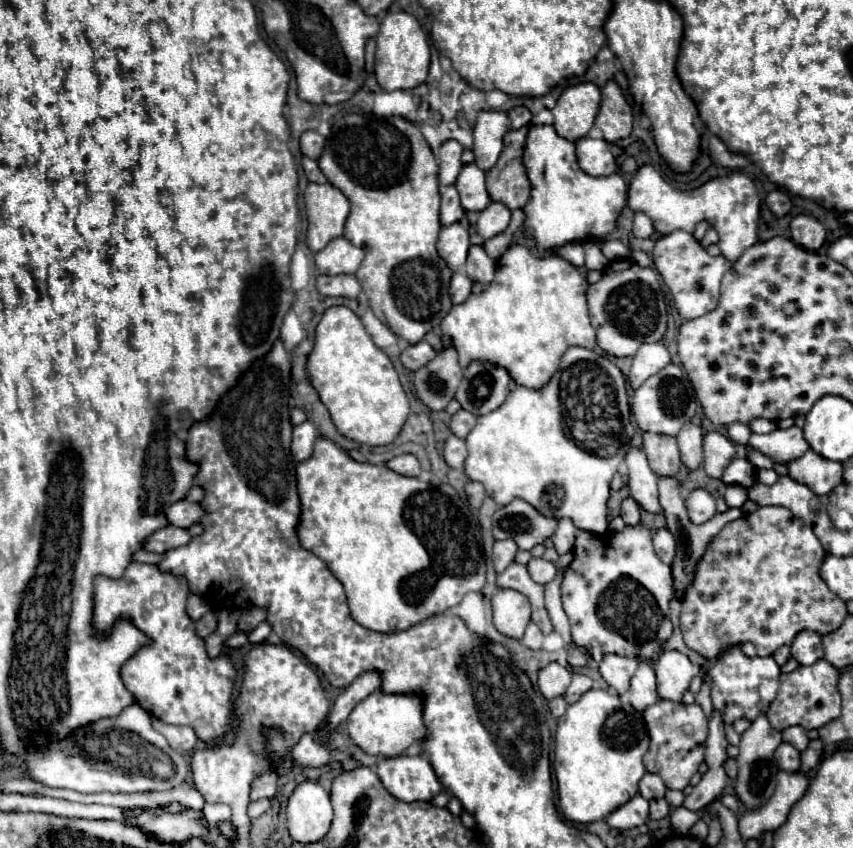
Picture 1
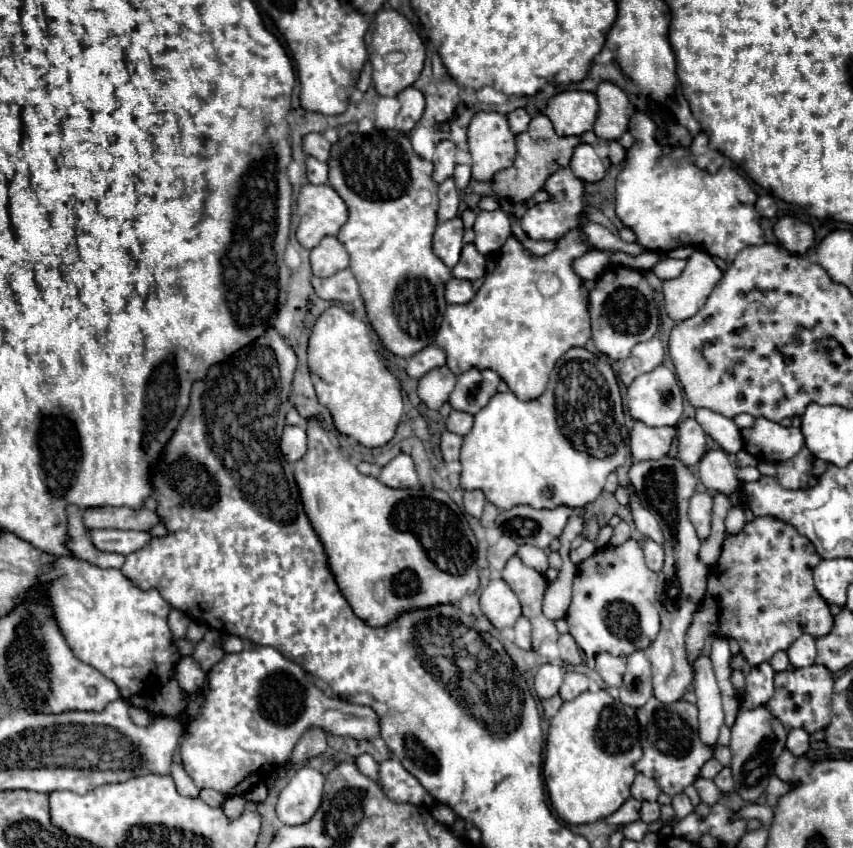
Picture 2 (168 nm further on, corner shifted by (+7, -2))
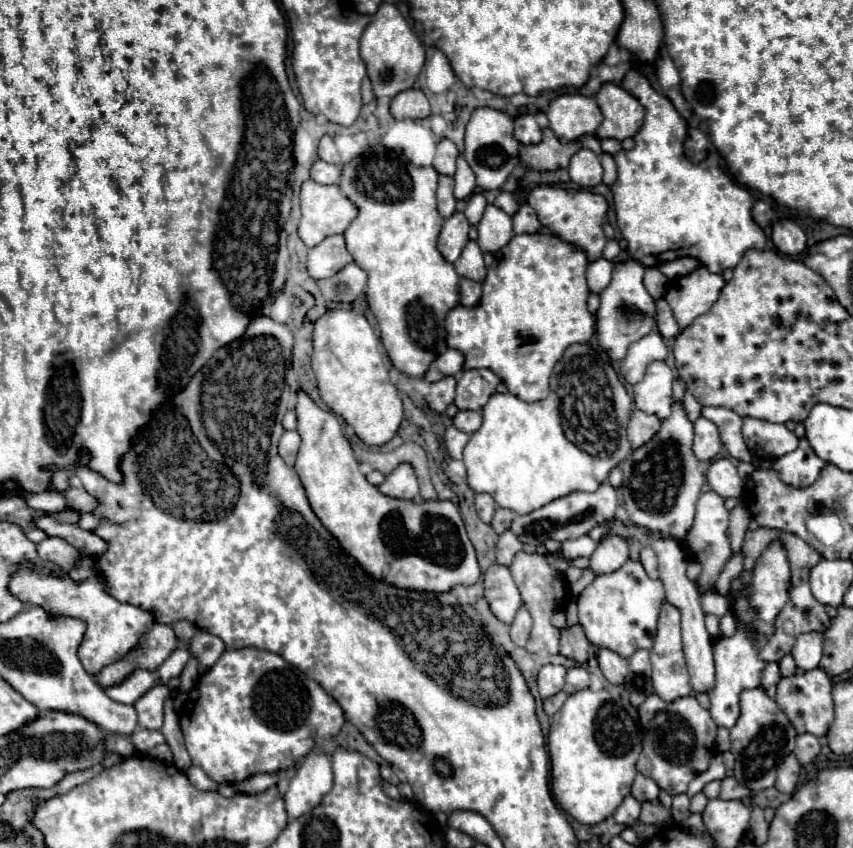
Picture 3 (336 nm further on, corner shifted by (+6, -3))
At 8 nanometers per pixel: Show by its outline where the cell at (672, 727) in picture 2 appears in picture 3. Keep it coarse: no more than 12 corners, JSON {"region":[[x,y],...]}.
{"region":[[695,697],[639,705],[637,771],[669,795],[707,771],[717,725]]}

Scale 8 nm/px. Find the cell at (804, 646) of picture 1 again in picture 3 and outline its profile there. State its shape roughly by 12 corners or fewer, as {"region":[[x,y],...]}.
{"region":[[803,633],[793,651],[799,669],[809,671],[823,655],[823,635]]}

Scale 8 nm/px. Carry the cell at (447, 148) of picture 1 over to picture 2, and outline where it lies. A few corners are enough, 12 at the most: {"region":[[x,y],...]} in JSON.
{"region":[[436,146],[434,182],[444,182],[456,166],[456,146]]}

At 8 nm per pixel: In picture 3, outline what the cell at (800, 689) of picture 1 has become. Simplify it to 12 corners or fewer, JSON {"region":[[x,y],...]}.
{"region":[[821,669],[783,677],[777,703],[797,733],[827,735],[831,679]]}

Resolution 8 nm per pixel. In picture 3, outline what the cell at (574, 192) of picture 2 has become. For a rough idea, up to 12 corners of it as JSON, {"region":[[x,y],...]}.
{"region":[[527,203],[511,215],[513,231],[537,233],[541,227]]}

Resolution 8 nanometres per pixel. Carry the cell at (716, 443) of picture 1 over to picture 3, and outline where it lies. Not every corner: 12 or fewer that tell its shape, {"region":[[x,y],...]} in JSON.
{"region":[[729,459],[713,461],[709,487],[723,499],[739,497],[745,485]]}

